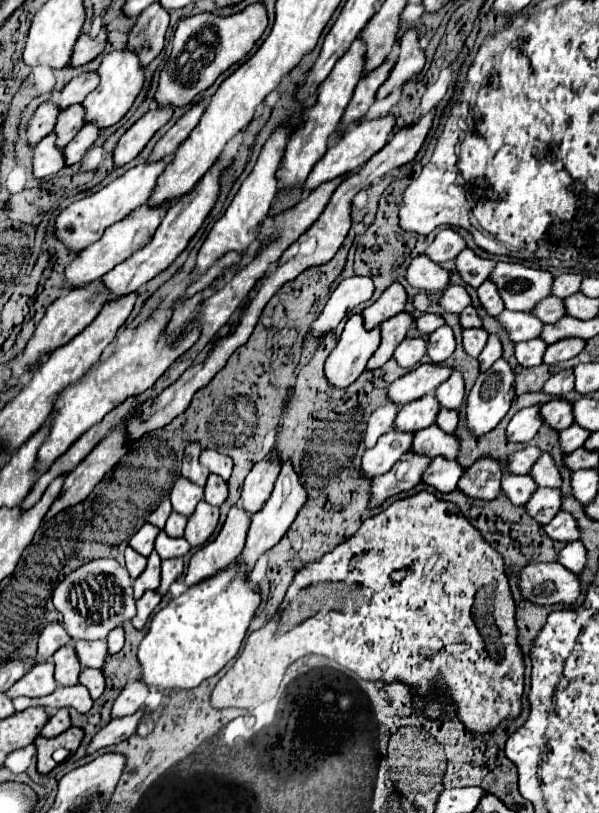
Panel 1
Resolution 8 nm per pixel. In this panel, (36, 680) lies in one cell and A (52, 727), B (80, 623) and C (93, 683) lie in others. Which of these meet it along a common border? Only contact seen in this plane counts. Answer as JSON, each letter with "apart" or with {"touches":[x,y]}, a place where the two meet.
{"A":"apart","B":"apart","C":"apart"}

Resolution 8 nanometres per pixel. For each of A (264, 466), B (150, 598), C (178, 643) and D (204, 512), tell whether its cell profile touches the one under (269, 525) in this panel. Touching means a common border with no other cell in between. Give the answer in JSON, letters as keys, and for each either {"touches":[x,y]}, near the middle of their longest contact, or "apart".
{"A":{"touches":[271,492]},"B":"apart","C":{"touches":[243,569]},"D":"apart"}

